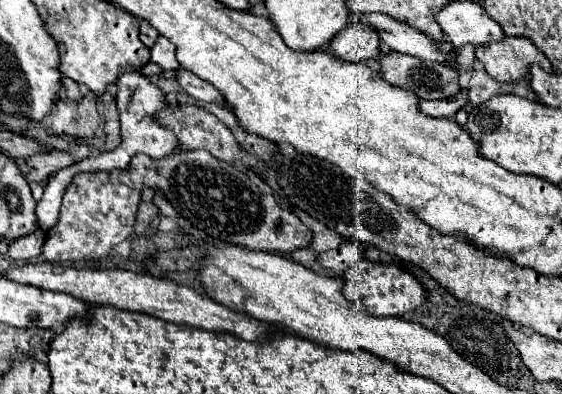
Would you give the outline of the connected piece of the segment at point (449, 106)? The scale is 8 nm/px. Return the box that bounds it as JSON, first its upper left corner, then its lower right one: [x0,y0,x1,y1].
[419,89,467,117]

